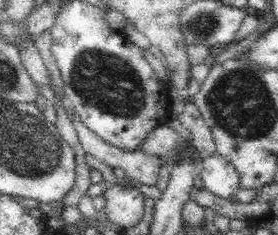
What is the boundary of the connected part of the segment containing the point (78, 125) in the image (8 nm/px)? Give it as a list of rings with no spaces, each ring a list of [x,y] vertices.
[[[71,110],[71,112],[73,112],[71,119],[73,127],[87,154],[92,154],[112,168],[123,168],[129,179],[133,179],[142,185],[156,186],[158,184],[160,165],[164,165],[166,161],[153,154],[146,154],[136,149],[133,151],[122,150],[104,141],[83,125],[76,111]]]

